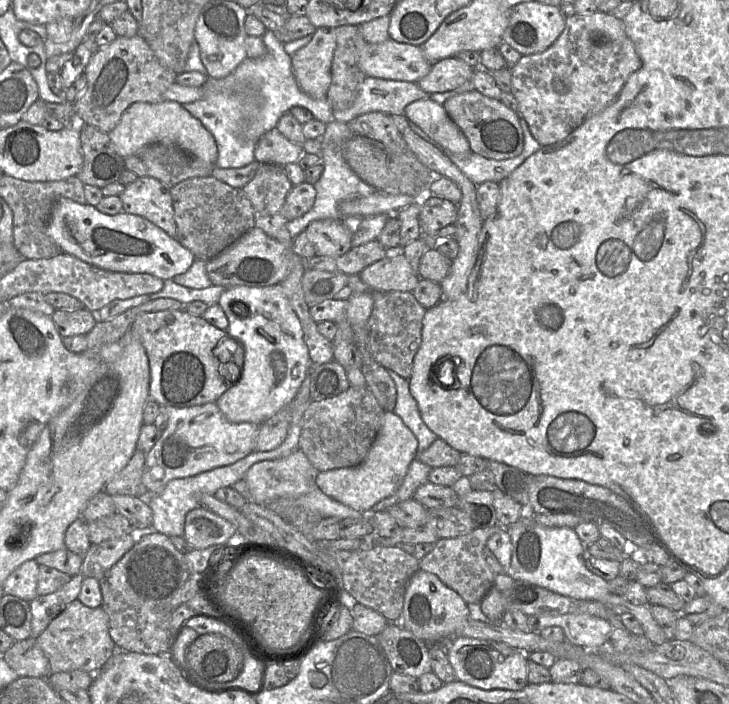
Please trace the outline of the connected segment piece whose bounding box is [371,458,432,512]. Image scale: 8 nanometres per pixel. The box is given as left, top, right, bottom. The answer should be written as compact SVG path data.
M414 458L409 465L407 473L400 487L389 497L386 497L375 504L371 510L387 510L394 504L413 498L415 490L428 480L432 467Z

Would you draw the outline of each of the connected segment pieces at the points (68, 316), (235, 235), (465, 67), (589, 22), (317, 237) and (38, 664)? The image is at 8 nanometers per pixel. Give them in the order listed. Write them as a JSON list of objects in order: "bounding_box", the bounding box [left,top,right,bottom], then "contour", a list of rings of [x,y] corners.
[{"bounding_box":[51,308,98,338],"contour":[[[86,308],[55,310],[51,317],[57,331],[63,338],[87,335],[98,323],[93,313]]]},{"bounding_box":[170,176,255,261],"contour":[[[212,176],[188,178],[170,190],[177,241],[190,250],[196,259],[209,261],[231,246],[255,226],[254,209],[242,188],[234,188]]]},{"bounding_box":[417,57,475,93],"contour":[[[448,57],[432,64],[429,73],[417,84],[426,93],[454,90],[467,81],[472,81],[475,68],[457,57]]]},{"bounding_box":[510,10,641,147],"contour":[[[597,10],[594,14],[574,14],[565,18],[565,27],[556,39],[556,41],[541,53],[522,55],[519,61],[510,67],[512,80],[512,94],[518,102],[520,114],[528,123],[533,137],[543,147],[559,143],[566,139],[576,128],[582,125],[586,120],[600,113],[615,101],[621,92],[624,84],[632,73],[639,69],[641,65],[640,57],[635,49],[632,40],[626,33],[624,21],[614,17],[610,13],[604,13]]]},{"bounding_box":[305,220,351,257],"contour":[[[315,220],[305,230],[319,256],[339,257],[351,248],[351,231],[342,220]]]},{"bounding_box":[3,638,50,678],"contour":[[[37,638],[14,641],[3,658],[18,677],[47,678],[50,675],[49,661],[37,643]]]}]

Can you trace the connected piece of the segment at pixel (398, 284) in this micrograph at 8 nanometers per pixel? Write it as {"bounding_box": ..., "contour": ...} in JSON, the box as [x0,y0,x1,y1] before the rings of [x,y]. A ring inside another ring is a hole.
{"bounding_box":[358,252,420,292],"contour":[[[402,252],[389,253],[387,257],[369,265],[358,275],[372,292],[412,292],[420,280],[419,274],[414,273]]]}

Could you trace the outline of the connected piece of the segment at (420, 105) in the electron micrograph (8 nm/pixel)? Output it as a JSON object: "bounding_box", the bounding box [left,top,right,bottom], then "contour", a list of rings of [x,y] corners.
{"bounding_box":[404,97,472,154],"contour":[[[428,97],[408,104],[404,115],[443,150],[453,154],[472,152],[468,139],[449,117],[444,106],[432,98]]]}

